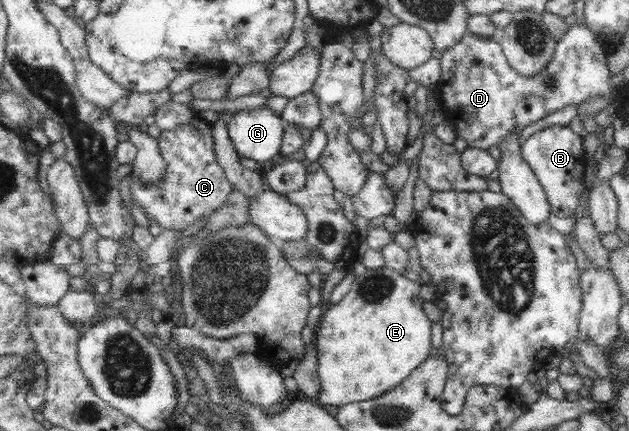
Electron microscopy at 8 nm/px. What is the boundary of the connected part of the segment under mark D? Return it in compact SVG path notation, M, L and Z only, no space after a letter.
M582 25L566 28L564 35L555 44L552 56L542 70L534 76L518 74L507 63L497 39L489 39L466 32L456 44L445 48L439 60L440 76L432 93L438 95L437 105L442 110L445 122L451 123L455 135L466 142L467 148L487 150L490 146L498 147L504 137L515 130L526 128L530 122L542 120L546 114L556 112L568 105L578 105L594 97L604 97L609 103L610 88L609 70L606 64L607 55L596 43L594 34Z

